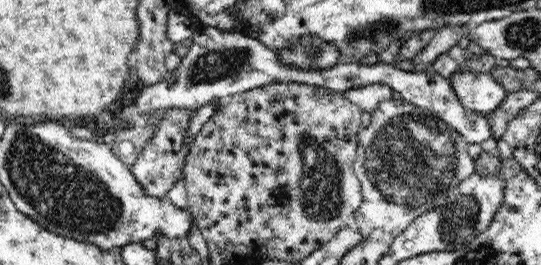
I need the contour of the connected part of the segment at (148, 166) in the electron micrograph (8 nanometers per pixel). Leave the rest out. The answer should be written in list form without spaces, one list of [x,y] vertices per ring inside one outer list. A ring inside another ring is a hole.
[[[182,107],[162,111],[166,114],[156,125],[153,136],[145,143],[138,159],[134,160],[134,165],[129,165],[129,169],[144,186],[144,192],[148,196],[166,196],[178,180],[184,179],[186,155],[190,153],[190,144],[184,142],[186,141],[186,129],[190,125],[190,118],[194,117],[197,111],[197,109],[183,109]]]

